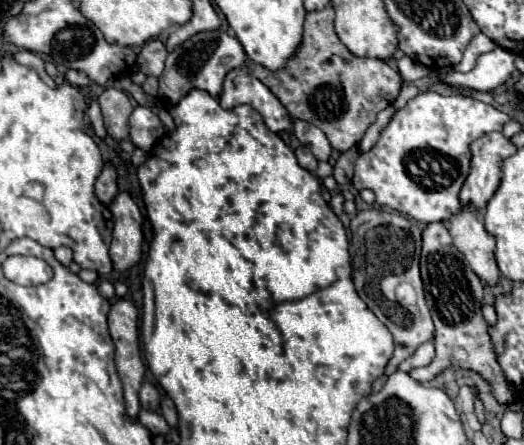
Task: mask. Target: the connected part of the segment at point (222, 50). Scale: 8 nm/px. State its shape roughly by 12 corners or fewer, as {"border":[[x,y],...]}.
{"border":[[225,30],[195,34],[167,56],[161,96],[219,98],[247,54]]}

